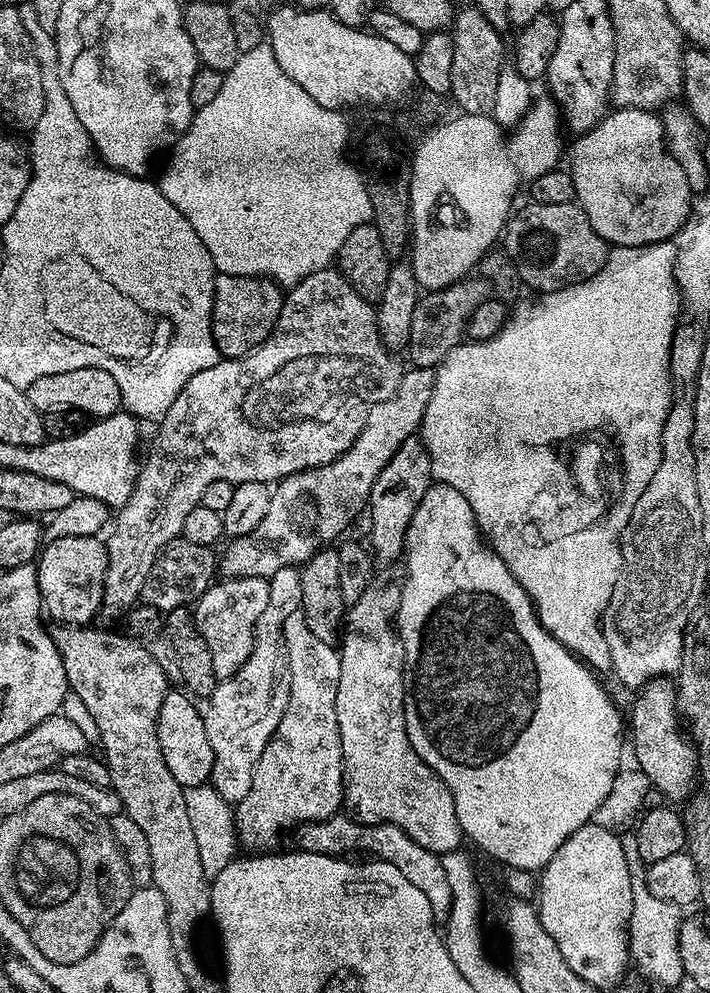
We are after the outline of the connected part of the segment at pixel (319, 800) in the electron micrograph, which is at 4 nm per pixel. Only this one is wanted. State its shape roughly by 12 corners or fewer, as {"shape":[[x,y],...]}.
{"shape":[[284,623],[290,702],[250,794],[248,850],[341,811],[340,654]]}

